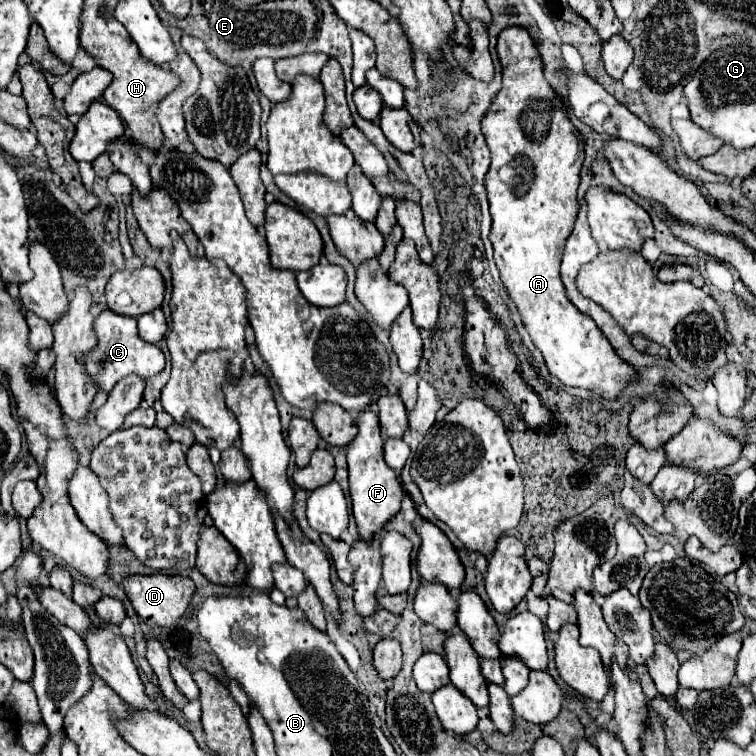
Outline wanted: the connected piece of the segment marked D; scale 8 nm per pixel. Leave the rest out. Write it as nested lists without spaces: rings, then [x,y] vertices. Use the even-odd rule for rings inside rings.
[[[153,574],[153,576],[125,576],[121,582],[131,606],[135,608],[137,616],[147,622],[149,626],[175,626],[177,620],[183,616],[193,592],[195,584],[189,578],[181,576],[167,576],[167,574]]]

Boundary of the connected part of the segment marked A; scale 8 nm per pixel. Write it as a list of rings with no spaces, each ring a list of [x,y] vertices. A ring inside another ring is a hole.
[[[505,28],[497,40],[497,54],[507,56],[503,62],[503,88],[493,98],[493,104],[481,126],[491,150],[491,168],[485,176],[485,186],[493,218],[491,242],[495,248],[495,264],[499,268],[501,282],[509,298],[515,302],[533,344],[543,354],[547,370],[565,386],[593,390],[607,400],[619,400],[621,392],[637,380],[637,370],[619,358],[595,322],[569,302],[559,278],[563,248],[569,234],[573,232],[573,222],[579,210],[577,188],[579,172],[583,166],[581,134],[571,124],[563,104],[557,100],[555,92],[543,78],[543,64],[537,46],[525,28]]]

